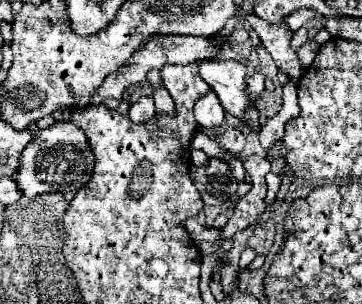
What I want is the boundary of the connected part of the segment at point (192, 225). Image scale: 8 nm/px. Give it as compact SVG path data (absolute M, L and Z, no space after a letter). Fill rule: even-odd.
M197 218L185 220L185 222L183 222L183 228L189 230L189 236L191 236L195 242L201 242L201 240L213 242L213 240L217 240L217 236L219 236L219 232L221 232L221 230L217 230L217 228L205 228L205 226L201 226L201 224L197 222Z

